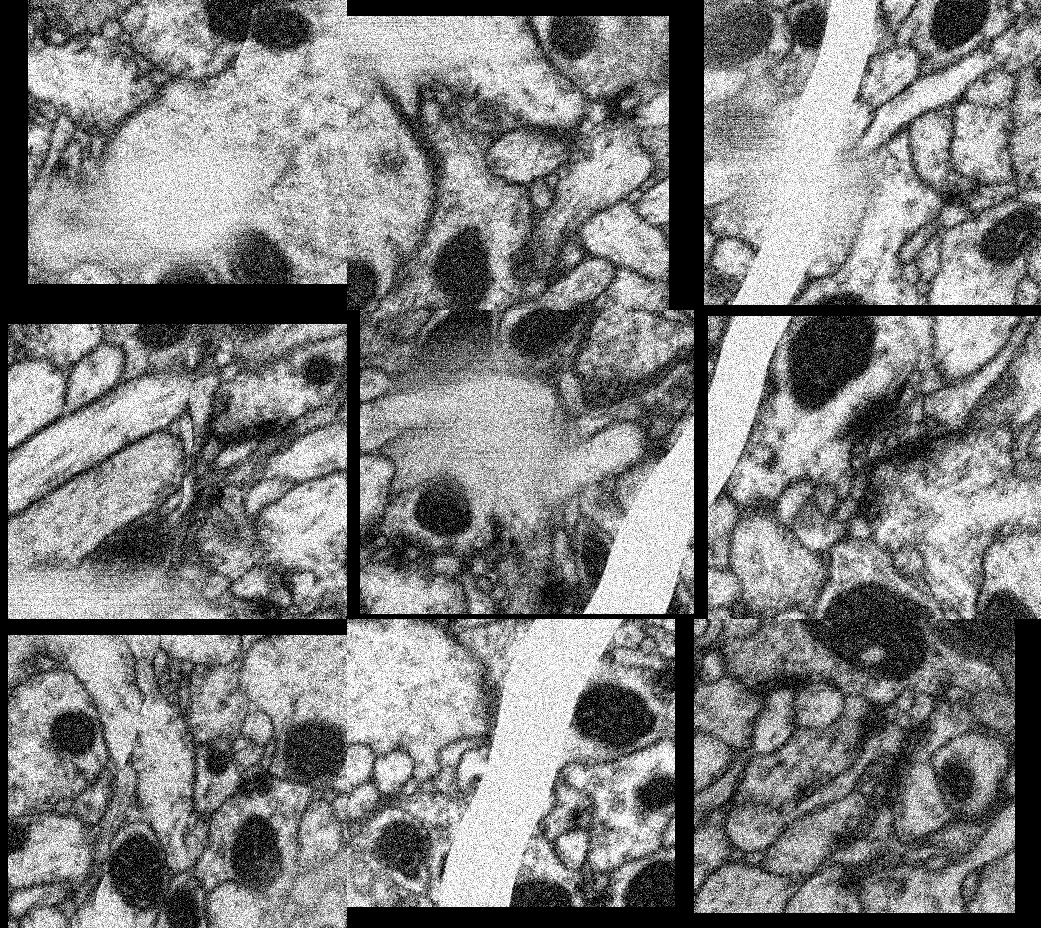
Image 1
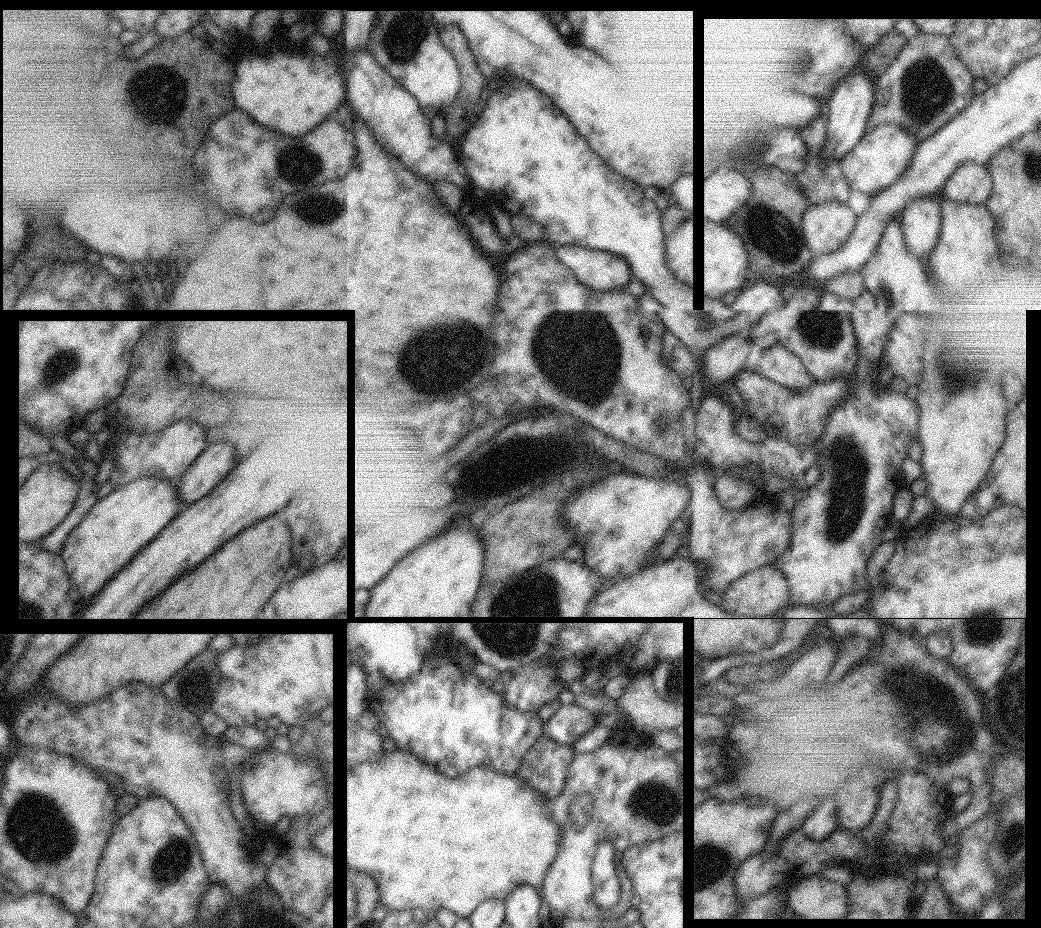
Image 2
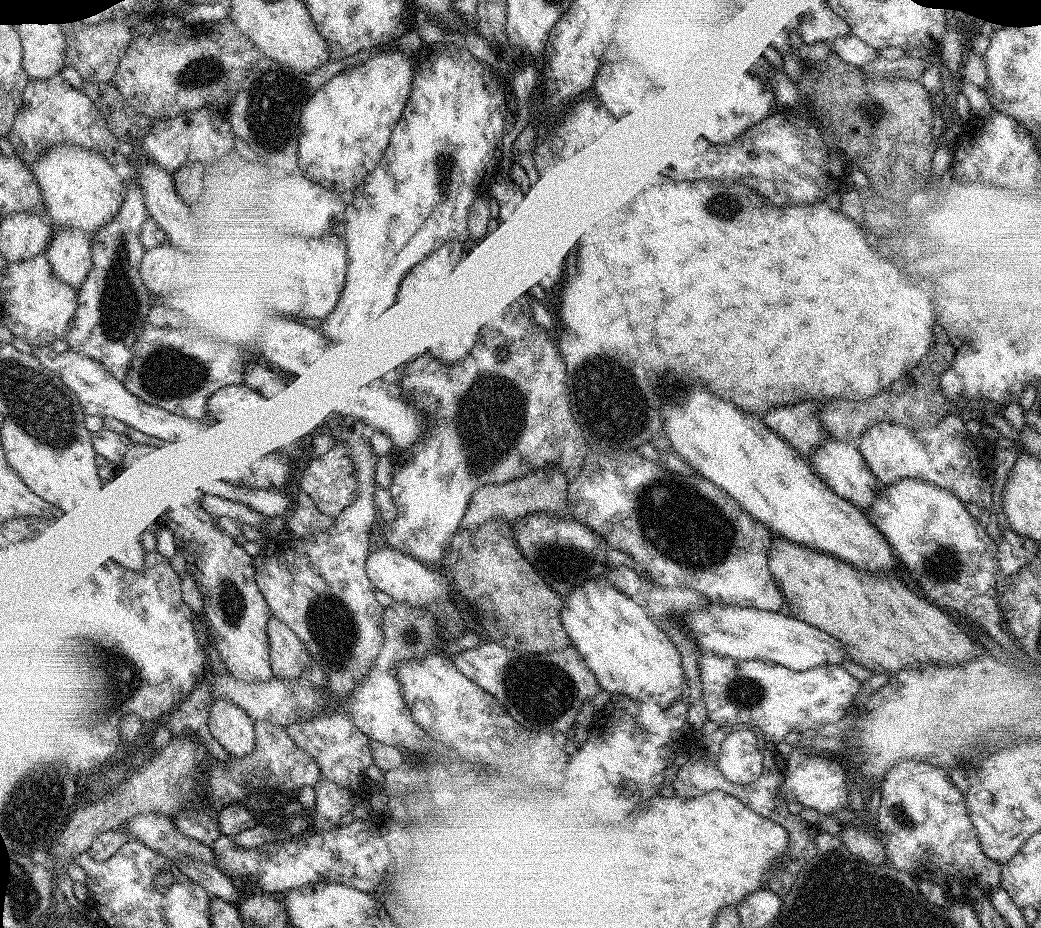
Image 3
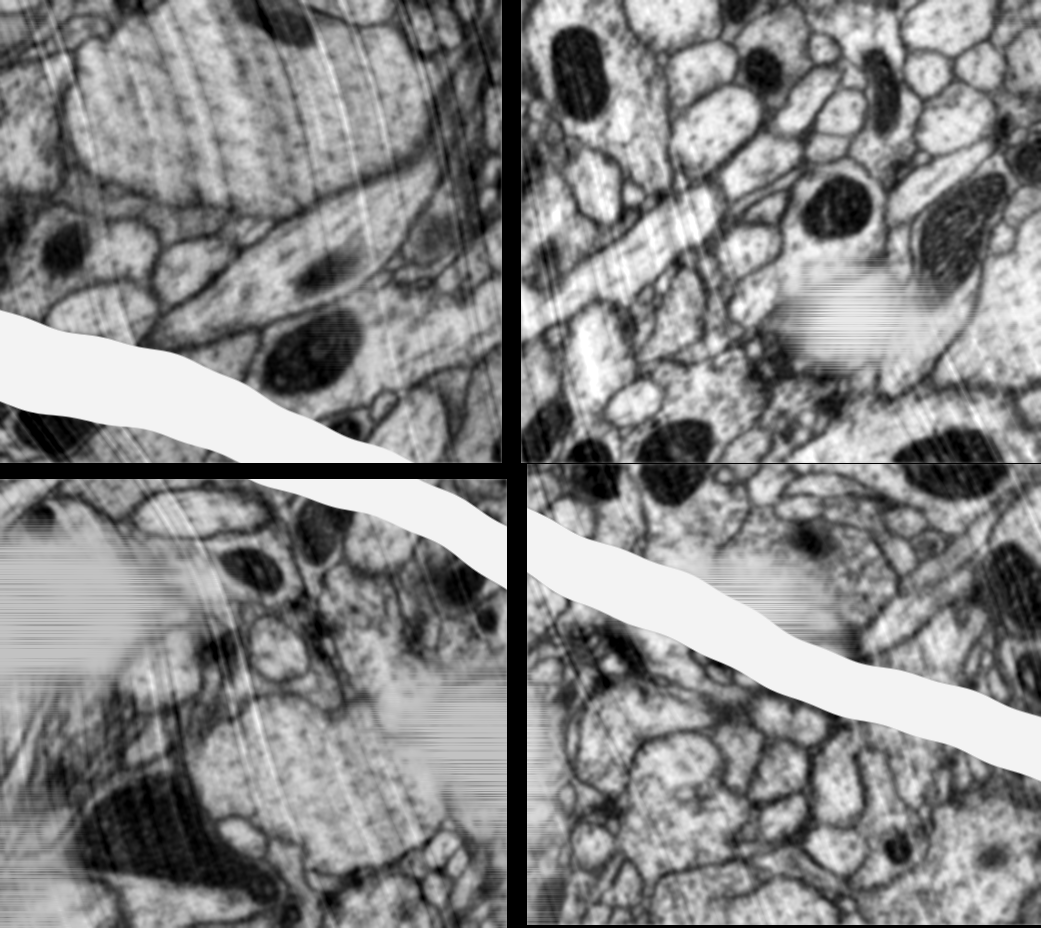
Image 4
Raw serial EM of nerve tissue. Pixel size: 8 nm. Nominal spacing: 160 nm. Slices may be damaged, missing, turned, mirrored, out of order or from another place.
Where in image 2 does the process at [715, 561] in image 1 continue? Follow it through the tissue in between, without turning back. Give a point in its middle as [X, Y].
[759, 594]

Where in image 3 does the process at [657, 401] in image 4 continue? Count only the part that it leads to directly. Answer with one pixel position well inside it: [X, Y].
[410, 583]

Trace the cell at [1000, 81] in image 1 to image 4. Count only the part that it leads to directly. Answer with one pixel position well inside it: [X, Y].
[982, 67]

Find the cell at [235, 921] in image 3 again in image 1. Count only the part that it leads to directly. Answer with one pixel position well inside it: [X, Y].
[775, 725]

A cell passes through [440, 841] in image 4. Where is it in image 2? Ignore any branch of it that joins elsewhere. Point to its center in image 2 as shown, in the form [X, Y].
[486, 919]

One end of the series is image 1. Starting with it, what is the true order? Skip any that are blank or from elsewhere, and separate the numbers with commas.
1, 2, 3, 4

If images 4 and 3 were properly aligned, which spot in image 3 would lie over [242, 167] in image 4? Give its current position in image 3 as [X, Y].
[791, 351]

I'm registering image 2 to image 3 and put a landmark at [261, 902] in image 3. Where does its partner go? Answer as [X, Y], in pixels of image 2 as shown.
[775, 814]

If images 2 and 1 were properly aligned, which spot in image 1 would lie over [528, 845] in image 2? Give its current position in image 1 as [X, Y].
[409, 697]

